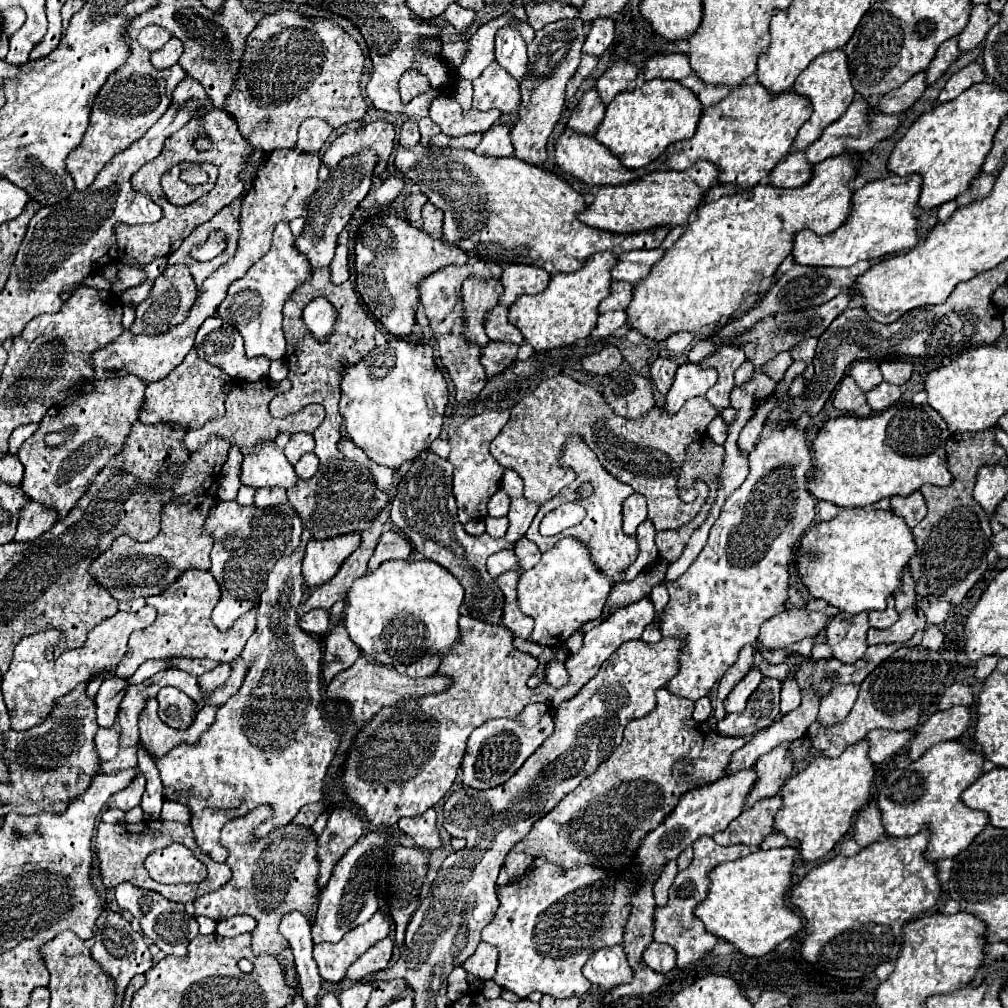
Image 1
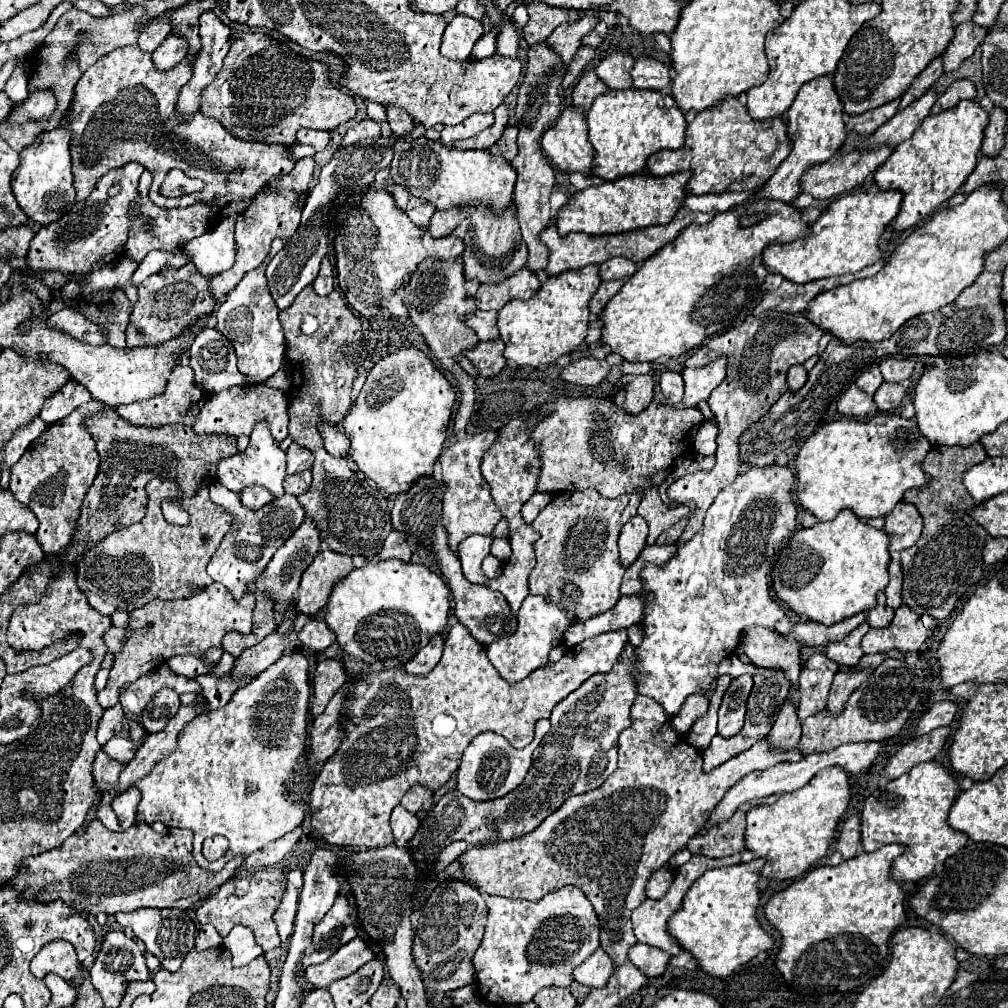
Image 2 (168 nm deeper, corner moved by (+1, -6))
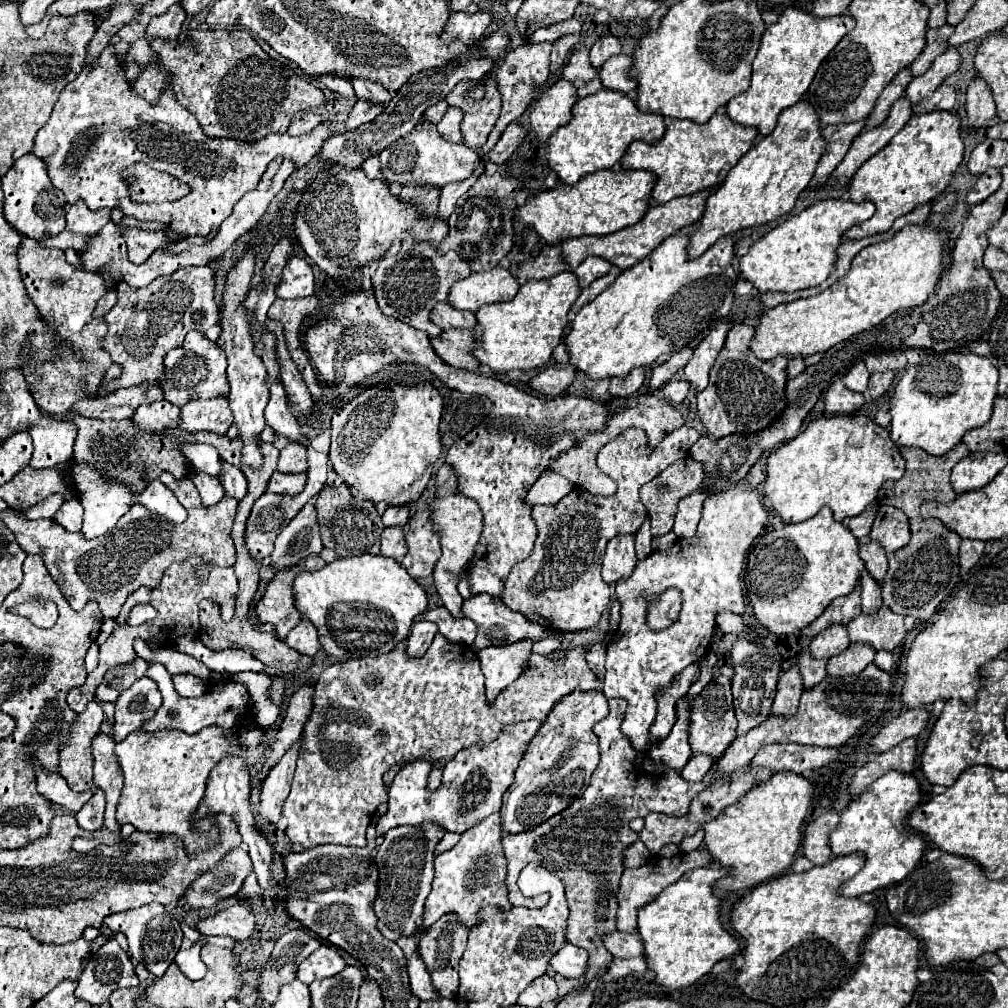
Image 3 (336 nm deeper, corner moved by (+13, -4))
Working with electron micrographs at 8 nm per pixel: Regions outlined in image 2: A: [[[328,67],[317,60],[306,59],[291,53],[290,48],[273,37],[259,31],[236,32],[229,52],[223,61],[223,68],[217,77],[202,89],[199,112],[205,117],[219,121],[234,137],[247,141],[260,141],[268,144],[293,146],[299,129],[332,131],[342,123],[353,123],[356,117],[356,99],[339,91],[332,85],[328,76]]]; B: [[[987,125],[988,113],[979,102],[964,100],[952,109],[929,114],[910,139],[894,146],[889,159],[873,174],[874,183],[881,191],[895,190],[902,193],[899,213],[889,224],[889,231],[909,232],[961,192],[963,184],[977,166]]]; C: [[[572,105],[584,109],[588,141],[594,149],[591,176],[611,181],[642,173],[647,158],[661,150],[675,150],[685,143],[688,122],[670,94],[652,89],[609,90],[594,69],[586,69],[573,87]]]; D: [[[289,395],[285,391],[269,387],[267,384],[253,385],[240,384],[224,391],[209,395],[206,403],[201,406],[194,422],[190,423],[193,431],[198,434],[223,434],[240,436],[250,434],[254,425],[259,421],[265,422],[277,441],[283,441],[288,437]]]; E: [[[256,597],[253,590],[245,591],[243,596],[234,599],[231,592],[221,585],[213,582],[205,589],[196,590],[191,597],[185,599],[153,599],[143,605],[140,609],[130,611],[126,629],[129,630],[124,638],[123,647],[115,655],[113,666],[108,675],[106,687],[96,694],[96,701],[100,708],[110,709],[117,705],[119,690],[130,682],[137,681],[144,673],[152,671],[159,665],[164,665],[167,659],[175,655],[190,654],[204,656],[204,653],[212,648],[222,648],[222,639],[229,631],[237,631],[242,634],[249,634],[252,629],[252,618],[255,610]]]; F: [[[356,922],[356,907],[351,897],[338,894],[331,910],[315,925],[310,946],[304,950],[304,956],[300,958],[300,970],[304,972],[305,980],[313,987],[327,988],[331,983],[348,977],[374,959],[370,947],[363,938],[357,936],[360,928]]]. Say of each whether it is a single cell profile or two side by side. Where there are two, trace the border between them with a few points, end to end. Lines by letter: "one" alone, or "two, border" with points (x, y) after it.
A: one
B: one
C: two, border (608, 90), (599, 94), (592, 101), (588, 112)
D: one
E: one
F: two, border (356, 936), (337, 948), (319, 964), (311, 964), (303, 971)

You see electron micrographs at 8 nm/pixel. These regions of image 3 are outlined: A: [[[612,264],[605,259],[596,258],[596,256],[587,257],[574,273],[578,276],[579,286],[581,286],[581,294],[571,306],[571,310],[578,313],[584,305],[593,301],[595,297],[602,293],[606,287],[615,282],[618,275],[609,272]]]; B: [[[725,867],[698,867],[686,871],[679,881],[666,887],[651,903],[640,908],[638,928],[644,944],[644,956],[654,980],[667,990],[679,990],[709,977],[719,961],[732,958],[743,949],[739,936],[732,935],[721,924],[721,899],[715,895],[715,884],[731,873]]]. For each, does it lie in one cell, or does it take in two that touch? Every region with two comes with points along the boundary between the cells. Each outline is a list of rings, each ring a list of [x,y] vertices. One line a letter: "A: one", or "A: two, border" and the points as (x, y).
A: two, border (609, 273), (607, 272), (595, 278), (582, 288)
B: one

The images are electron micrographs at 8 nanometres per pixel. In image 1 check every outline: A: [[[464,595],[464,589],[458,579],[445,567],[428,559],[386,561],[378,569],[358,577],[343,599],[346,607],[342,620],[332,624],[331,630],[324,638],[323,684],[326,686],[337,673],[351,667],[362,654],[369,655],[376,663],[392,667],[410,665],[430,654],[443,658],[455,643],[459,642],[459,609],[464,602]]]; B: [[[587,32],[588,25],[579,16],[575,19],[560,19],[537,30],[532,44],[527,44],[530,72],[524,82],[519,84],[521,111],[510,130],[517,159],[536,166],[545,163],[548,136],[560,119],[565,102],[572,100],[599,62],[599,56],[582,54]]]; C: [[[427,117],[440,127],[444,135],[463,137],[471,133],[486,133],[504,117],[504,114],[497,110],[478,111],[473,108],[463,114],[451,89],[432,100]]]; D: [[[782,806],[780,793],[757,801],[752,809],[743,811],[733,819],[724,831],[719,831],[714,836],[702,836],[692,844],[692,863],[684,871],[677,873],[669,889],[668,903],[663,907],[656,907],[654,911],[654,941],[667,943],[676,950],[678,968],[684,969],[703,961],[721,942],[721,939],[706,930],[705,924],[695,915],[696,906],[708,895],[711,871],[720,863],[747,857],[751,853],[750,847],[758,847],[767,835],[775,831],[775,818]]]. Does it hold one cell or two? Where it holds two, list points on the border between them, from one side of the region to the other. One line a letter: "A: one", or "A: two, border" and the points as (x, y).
A: two, border (342, 619), (347, 634), (362, 653)
B: two, border (583, 54), (580, 57), (575, 73), (565, 84), (564, 98), (566, 100)
C: one
D: two, border (713, 836), (722, 845), (742, 843), (749, 847)

